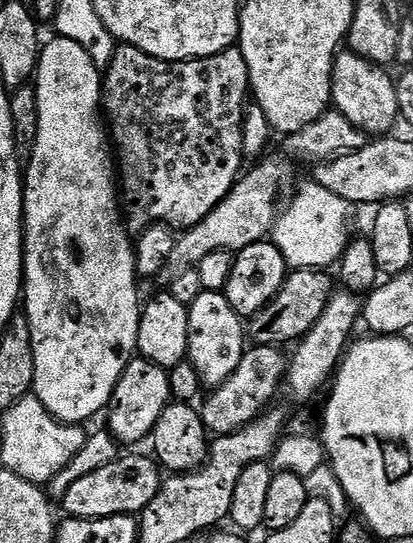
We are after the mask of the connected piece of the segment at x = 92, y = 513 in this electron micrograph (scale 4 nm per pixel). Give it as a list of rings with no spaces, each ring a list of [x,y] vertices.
[[[122,454],[111,465],[103,465],[103,469],[95,469],[95,473],[87,473],[87,477],[75,481],[75,485],[67,489],[67,493],[59,501],[60,510],[62,507],[66,511],[64,514],[70,519],[136,516],[147,505],[151,505],[151,497],[159,493],[163,482],[158,464],[152,458],[149,459],[144,459],[141,455]]]

